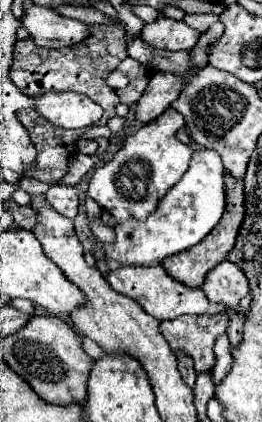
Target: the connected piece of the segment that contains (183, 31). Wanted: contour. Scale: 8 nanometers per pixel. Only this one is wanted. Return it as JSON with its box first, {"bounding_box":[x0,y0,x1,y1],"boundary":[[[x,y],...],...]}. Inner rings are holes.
{"bounding_box":[140,17,200,51],"boundary":[[[158,17],[154,23],[144,25],[140,31],[142,41],[148,41],[148,45],[156,49],[168,49],[168,51],[190,51],[200,33],[192,27],[188,27],[184,21],[174,21],[168,17]]]}

